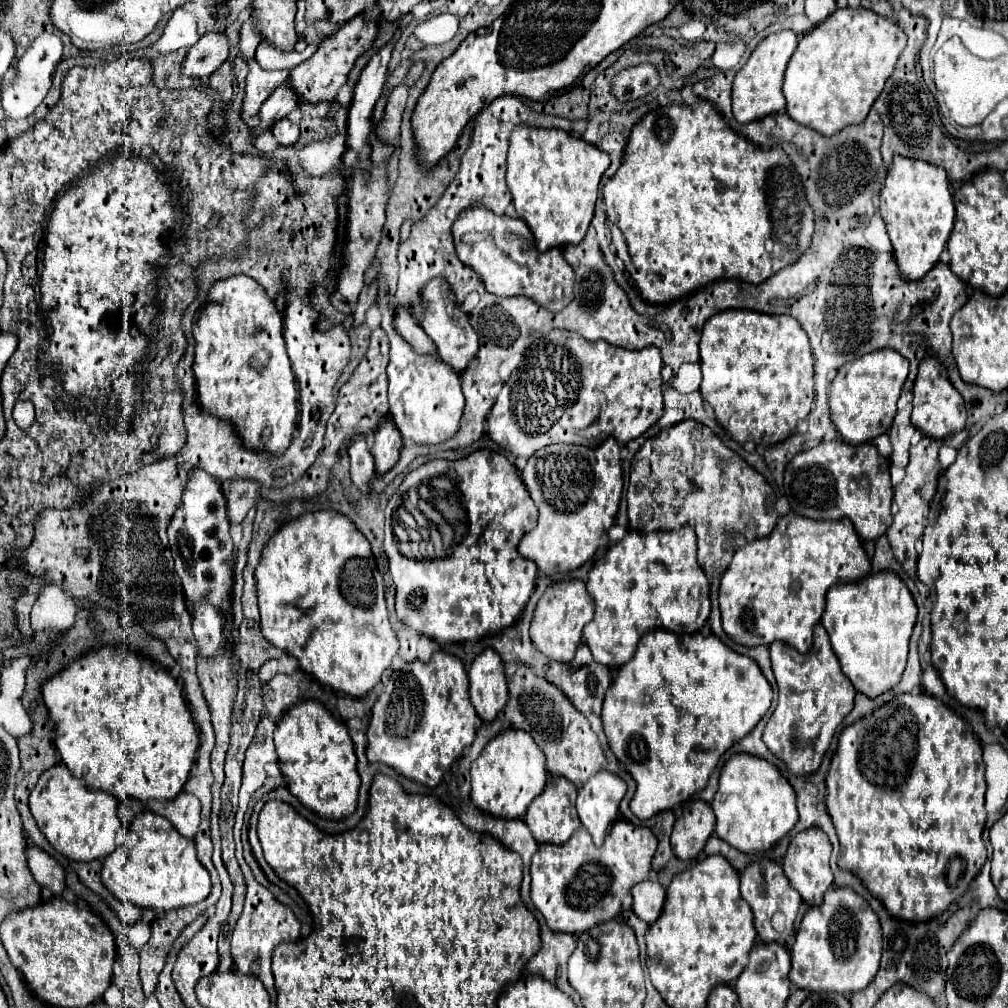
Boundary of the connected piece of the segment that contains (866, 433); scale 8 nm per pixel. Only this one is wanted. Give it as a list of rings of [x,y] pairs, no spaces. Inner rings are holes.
[[[877,350],[865,354],[837,370],[829,390],[831,420],[845,442],[863,444],[879,434],[889,432],[889,426],[897,414],[897,400],[901,386],[907,380],[909,362],[897,350]]]

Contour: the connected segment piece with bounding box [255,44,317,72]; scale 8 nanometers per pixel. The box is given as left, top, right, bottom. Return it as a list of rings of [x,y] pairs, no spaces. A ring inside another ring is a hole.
[[[259,44],[255,60],[259,62],[259,66],[263,70],[289,70],[295,68],[297,64],[301,64],[303,60],[307,60],[309,56],[313,56],[313,52],[317,50],[317,46],[307,46],[303,52],[277,52],[277,48],[269,48],[267,44]]]

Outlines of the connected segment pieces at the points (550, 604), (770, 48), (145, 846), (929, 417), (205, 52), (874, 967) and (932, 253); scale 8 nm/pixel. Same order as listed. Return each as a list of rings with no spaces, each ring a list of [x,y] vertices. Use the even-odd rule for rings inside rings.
[[[559,580],[551,584],[541,596],[541,600],[537,602],[537,608],[531,620],[533,644],[549,660],[557,660],[557,662],[573,660],[573,652],[583,636],[583,626],[593,620],[593,614],[595,614],[595,604],[589,598],[585,582],[583,580]]]
[[[783,30],[777,34],[769,34],[765,40],[757,44],[747,64],[737,72],[733,82],[733,116],[737,122],[747,124],[753,120],[759,120],[769,114],[777,114],[785,110],[785,98],[783,98],[783,74],[787,70],[787,64],[791,56],[797,50],[797,34],[791,30]]]
[[[141,812],[127,828],[127,840],[103,862],[103,884],[121,900],[153,910],[173,910],[203,902],[211,892],[211,878],[197,860],[193,840],[181,836],[169,820],[155,812]]]
[[[925,358],[919,364],[919,374],[915,380],[913,388],[913,412],[911,412],[911,422],[917,430],[921,430],[925,436],[933,436],[937,440],[947,438],[959,430],[965,428],[965,418],[967,418],[967,408],[961,398],[961,394],[953,388],[945,364],[937,358]]]
[[[207,34],[195,42],[185,60],[181,62],[181,74],[189,78],[209,78],[227,60],[227,38],[223,34]]]
[[[829,888],[825,892],[823,904],[811,906],[801,920],[801,926],[795,934],[795,944],[791,948],[793,960],[791,960],[789,980],[797,988],[809,992],[837,992],[851,996],[855,992],[861,992],[877,974],[881,962],[881,946],[883,946],[883,938],[881,938],[879,916],[871,910],[869,902],[851,888]]]
[[[893,156],[893,166],[887,172],[881,192],[879,212],[891,238],[901,276],[907,280],[923,278],[939,262],[953,230],[955,206],[947,172],[925,160]]]

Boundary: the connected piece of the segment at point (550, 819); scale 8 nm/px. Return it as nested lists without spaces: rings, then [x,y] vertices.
[[[549,776],[545,790],[537,796],[537,800],[529,804],[525,814],[525,824],[529,826],[537,842],[565,844],[571,838],[571,834],[581,826],[575,810],[575,798],[577,798],[577,788],[569,780],[565,780],[563,776]]]

